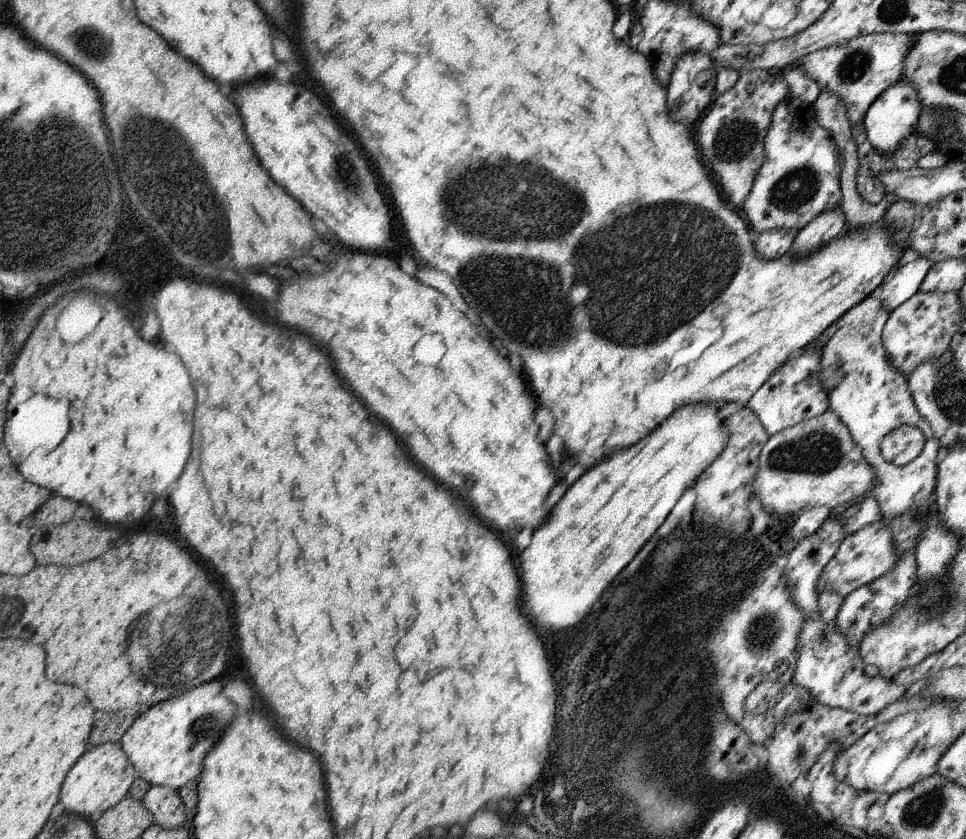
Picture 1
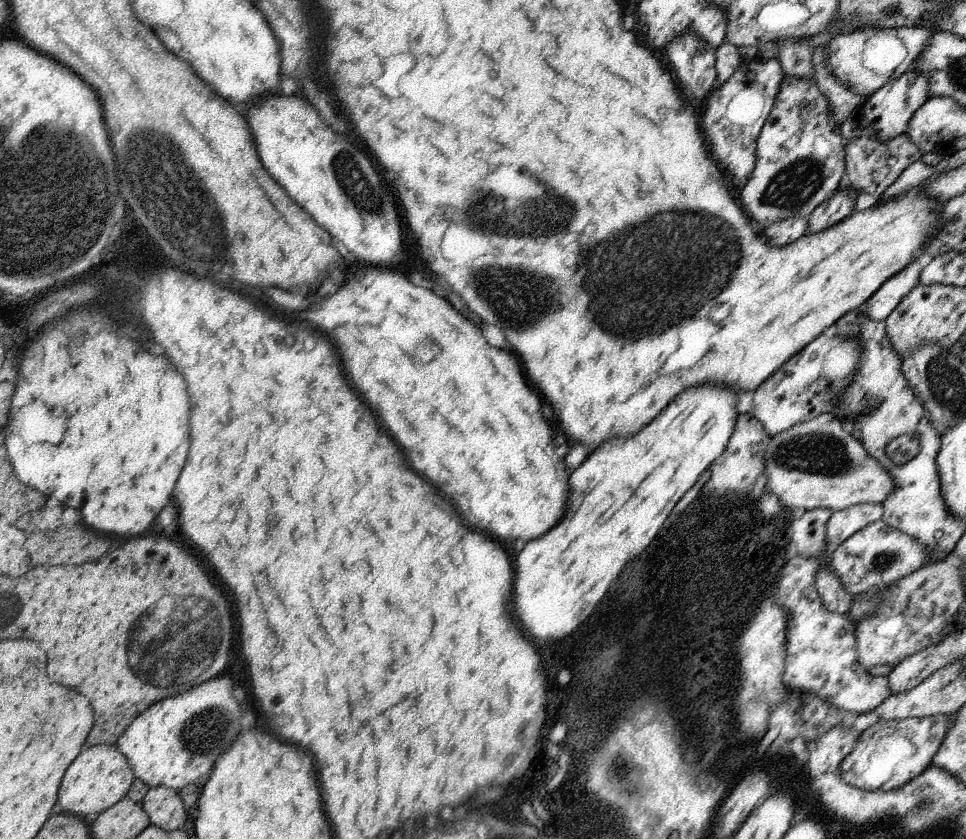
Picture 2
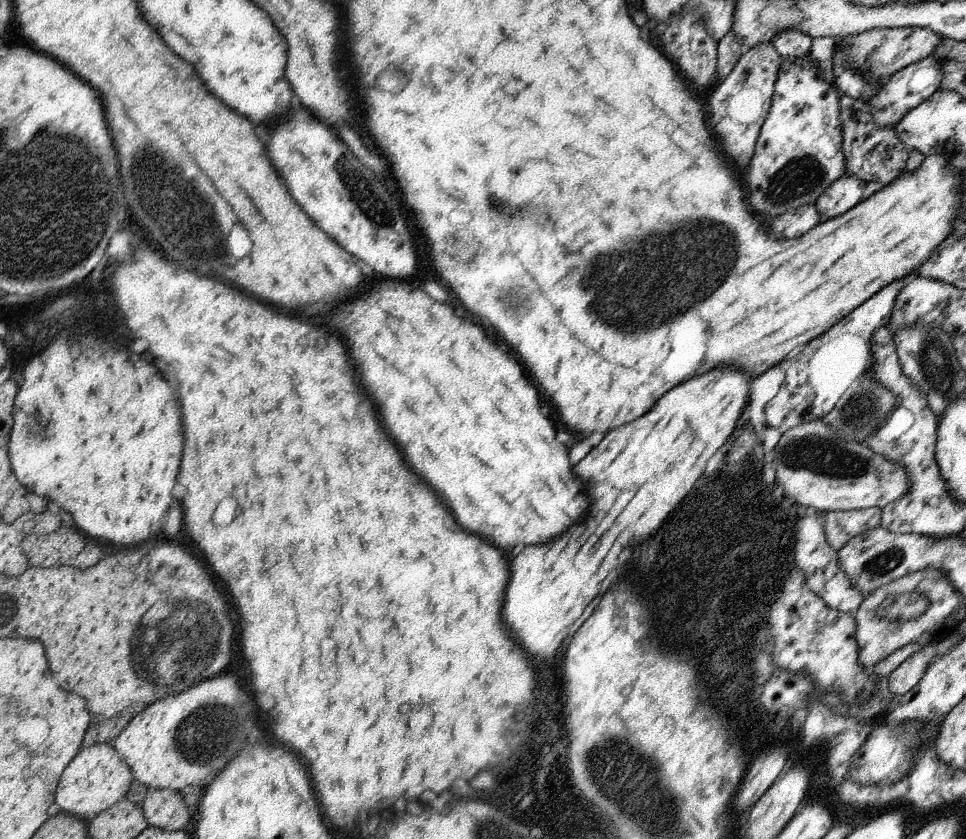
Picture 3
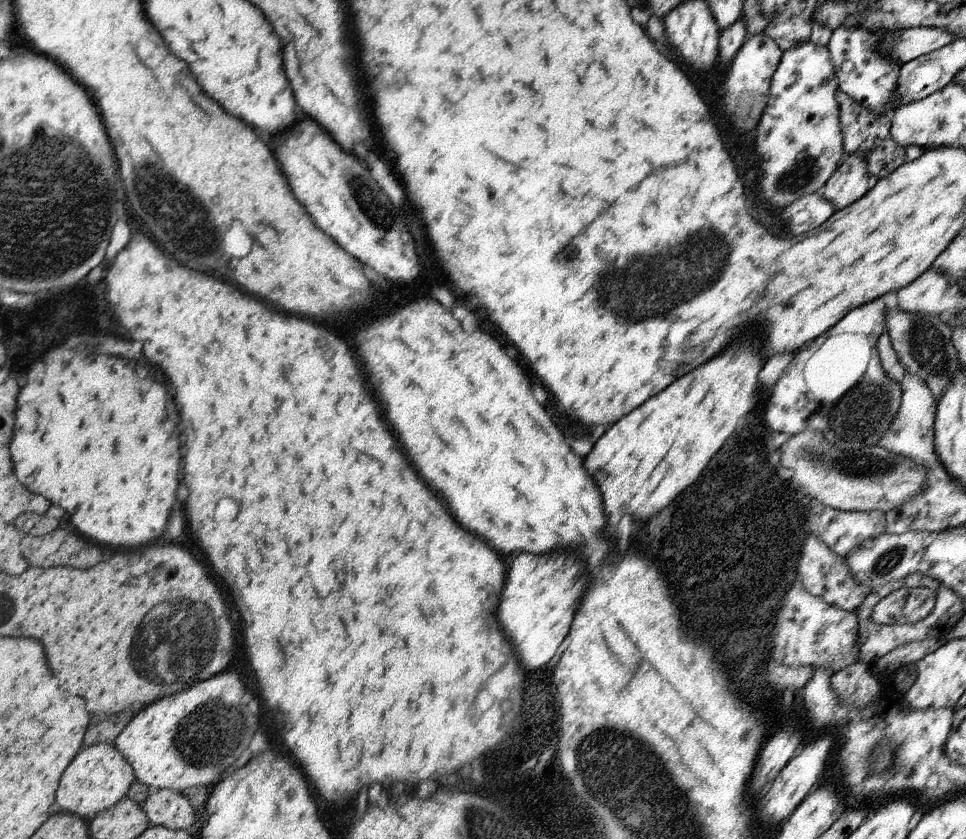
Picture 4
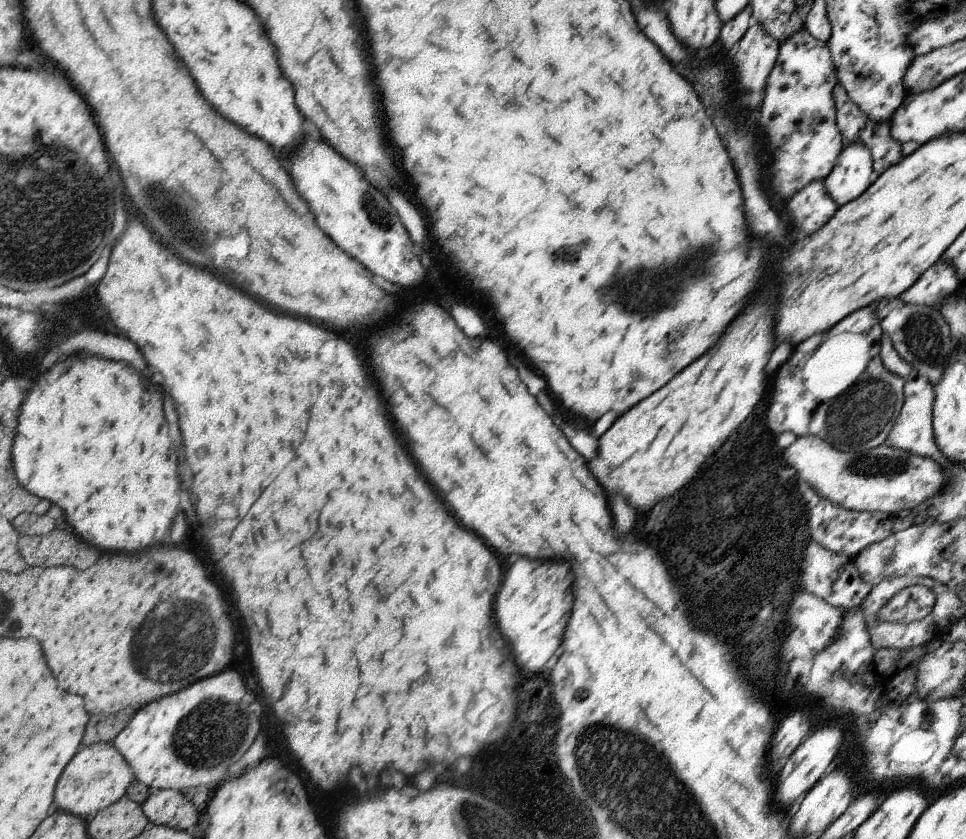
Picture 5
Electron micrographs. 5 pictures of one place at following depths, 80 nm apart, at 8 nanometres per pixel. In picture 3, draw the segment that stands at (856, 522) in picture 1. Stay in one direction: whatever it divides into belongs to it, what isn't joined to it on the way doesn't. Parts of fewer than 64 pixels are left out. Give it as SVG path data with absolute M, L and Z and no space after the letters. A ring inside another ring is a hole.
M881 508L854 509L849 511L827 511L822 513L827 543L836 551L855 536L881 525Z

